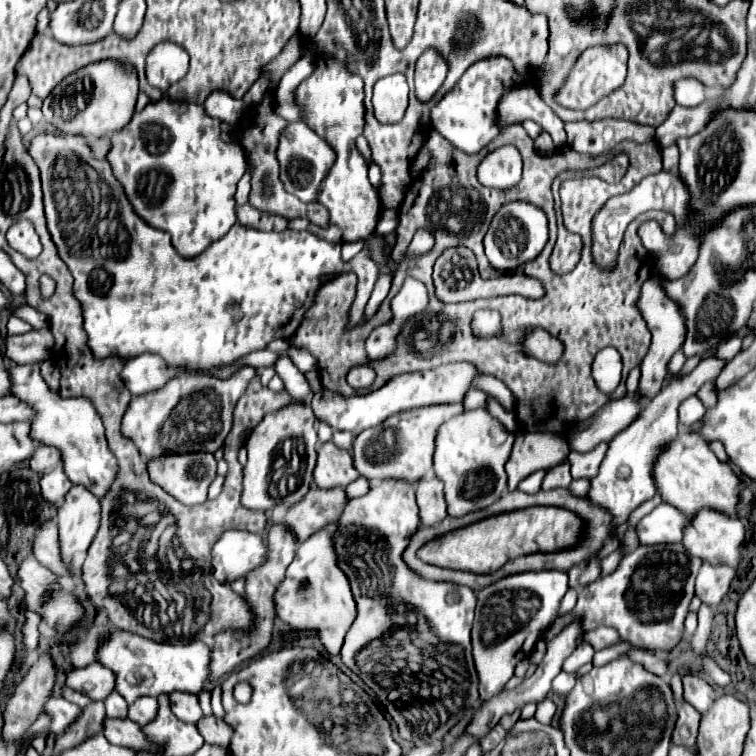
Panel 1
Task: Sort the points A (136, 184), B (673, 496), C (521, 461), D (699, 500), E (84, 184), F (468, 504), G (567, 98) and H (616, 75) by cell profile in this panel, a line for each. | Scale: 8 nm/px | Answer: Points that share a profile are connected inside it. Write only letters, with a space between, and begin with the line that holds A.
A
B D
C
E
F
G H

